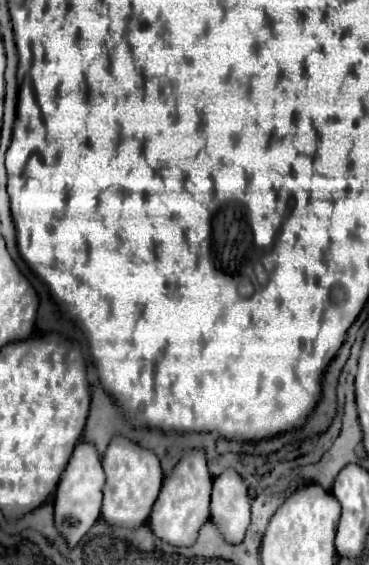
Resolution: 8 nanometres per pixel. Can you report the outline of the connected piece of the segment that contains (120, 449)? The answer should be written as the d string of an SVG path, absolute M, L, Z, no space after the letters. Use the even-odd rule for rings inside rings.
M114 436L108 444L108 450L102 458L102 466L106 472L106 486L104 486L104 504L102 504L102 518L108 524L136 528L146 522L150 516L152 504L158 498L162 486L162 468L160 460L152 450L144 450L138 442L128 440L124 436Z

